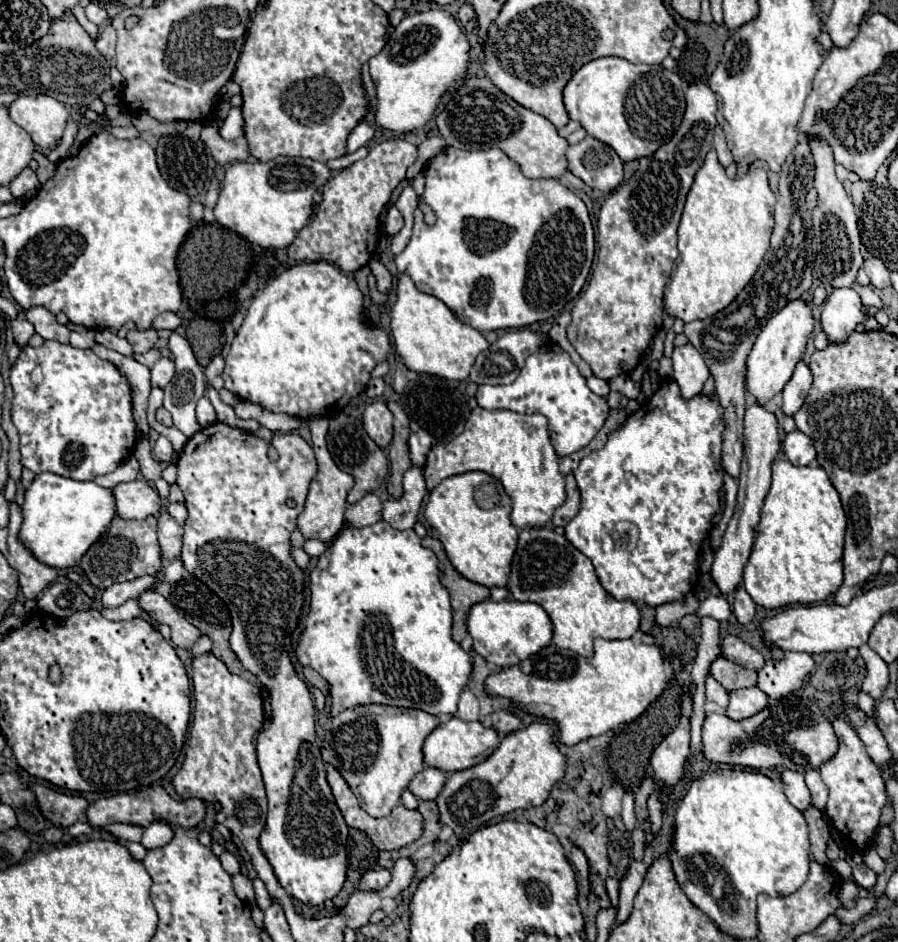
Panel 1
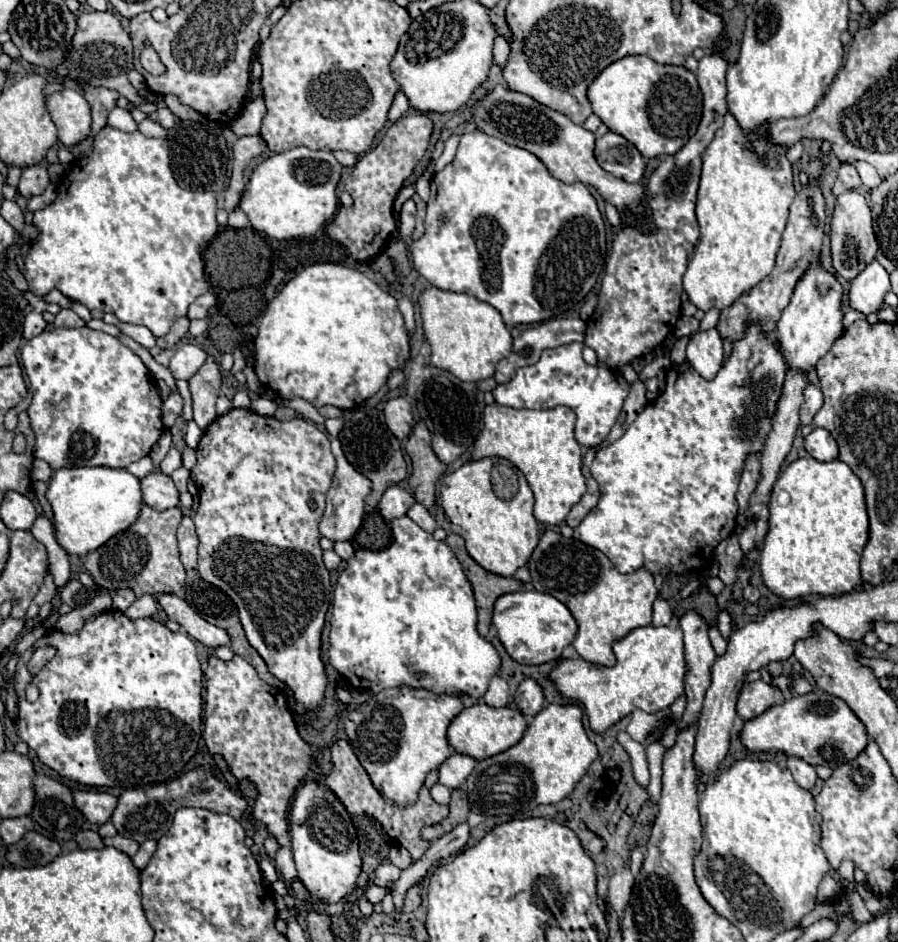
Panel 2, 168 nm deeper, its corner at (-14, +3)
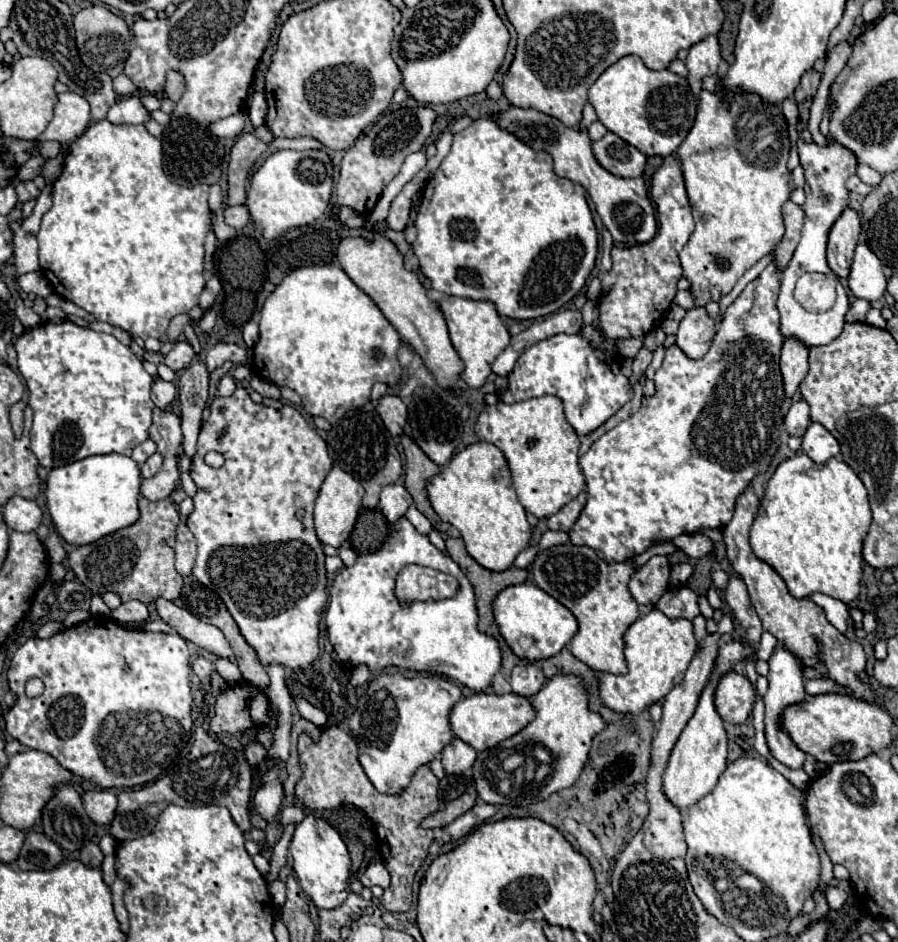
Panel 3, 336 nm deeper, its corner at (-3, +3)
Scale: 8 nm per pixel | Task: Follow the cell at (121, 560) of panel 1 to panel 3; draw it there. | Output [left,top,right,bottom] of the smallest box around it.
[69,497,183,605]

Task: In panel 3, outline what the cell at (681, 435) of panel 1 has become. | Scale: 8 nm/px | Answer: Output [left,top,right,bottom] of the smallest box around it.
[569,261,785,563]

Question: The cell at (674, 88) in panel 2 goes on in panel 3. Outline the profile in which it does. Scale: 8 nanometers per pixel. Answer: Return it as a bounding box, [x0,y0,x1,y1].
[589,55,697,157]

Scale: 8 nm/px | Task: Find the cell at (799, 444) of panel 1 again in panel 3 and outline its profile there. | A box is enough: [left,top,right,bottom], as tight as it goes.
[803,423,839,463]

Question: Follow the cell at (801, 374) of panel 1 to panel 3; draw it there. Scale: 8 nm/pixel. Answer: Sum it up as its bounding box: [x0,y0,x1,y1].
[785,399,811,437]

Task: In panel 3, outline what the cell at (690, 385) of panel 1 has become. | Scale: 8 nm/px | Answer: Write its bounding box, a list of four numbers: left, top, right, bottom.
[677,307,715,359]

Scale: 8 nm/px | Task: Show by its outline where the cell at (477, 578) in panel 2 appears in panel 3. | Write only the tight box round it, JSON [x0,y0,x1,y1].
[447,539,529,631]

